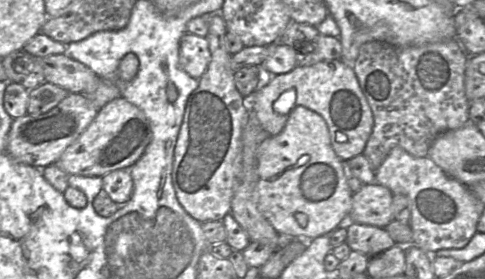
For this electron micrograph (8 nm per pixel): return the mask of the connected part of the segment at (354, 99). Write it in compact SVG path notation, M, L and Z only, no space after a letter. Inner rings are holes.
M341 60L297 66L288 73L268 76L245 100L269 136L278 135L283 130L289 113L296 107L302 106L315 111L325 120L332 148L342 161L363 153L373 129L373 113L354 69Z

